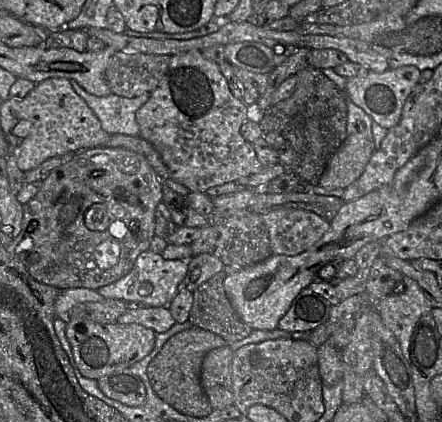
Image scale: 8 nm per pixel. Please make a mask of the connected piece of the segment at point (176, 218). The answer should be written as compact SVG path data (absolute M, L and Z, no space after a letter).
M164 183L162 201L170 210L171 221L176 226L201 228L209 224L209 218L196 212L185 196L176 193Z

